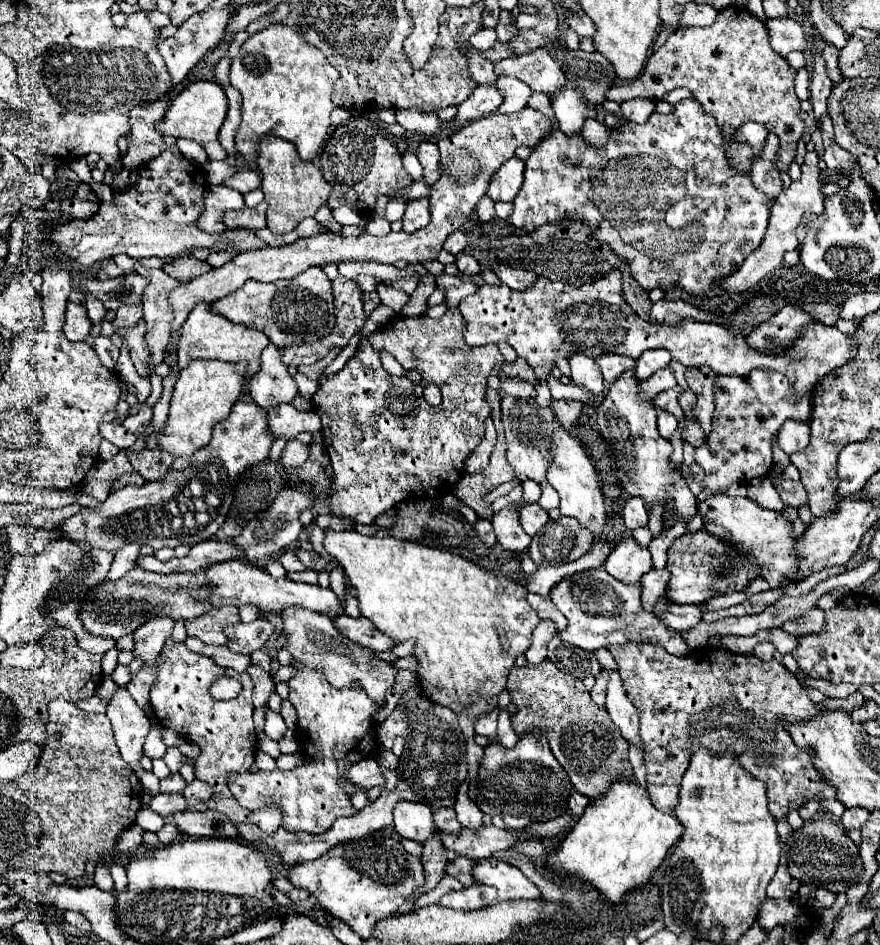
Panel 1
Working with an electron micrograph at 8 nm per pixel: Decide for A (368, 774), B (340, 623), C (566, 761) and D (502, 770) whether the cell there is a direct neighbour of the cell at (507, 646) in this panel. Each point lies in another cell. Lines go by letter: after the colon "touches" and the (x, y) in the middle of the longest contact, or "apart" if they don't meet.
A: apart
B: touches (378, 628)
C: touches (507, 677)
D: touches (477, 766)

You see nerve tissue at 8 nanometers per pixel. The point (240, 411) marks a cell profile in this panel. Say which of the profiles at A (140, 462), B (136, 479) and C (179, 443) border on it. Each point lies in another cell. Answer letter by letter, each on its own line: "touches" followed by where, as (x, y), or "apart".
A: touches (159, 478)
B: touches (129, 484)
C: touches (208, 442)

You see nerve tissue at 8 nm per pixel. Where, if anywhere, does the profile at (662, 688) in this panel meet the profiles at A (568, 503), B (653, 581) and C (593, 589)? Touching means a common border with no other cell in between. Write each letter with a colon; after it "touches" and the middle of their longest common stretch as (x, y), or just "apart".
A: apart
B: apart
C: touches (650, 643)

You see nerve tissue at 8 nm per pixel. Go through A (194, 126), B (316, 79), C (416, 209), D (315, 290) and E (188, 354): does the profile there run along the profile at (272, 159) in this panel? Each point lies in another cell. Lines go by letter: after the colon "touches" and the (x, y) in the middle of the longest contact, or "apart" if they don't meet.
A: apart
B: touches (285, 140)
C: apart
D: apart
E: apart

